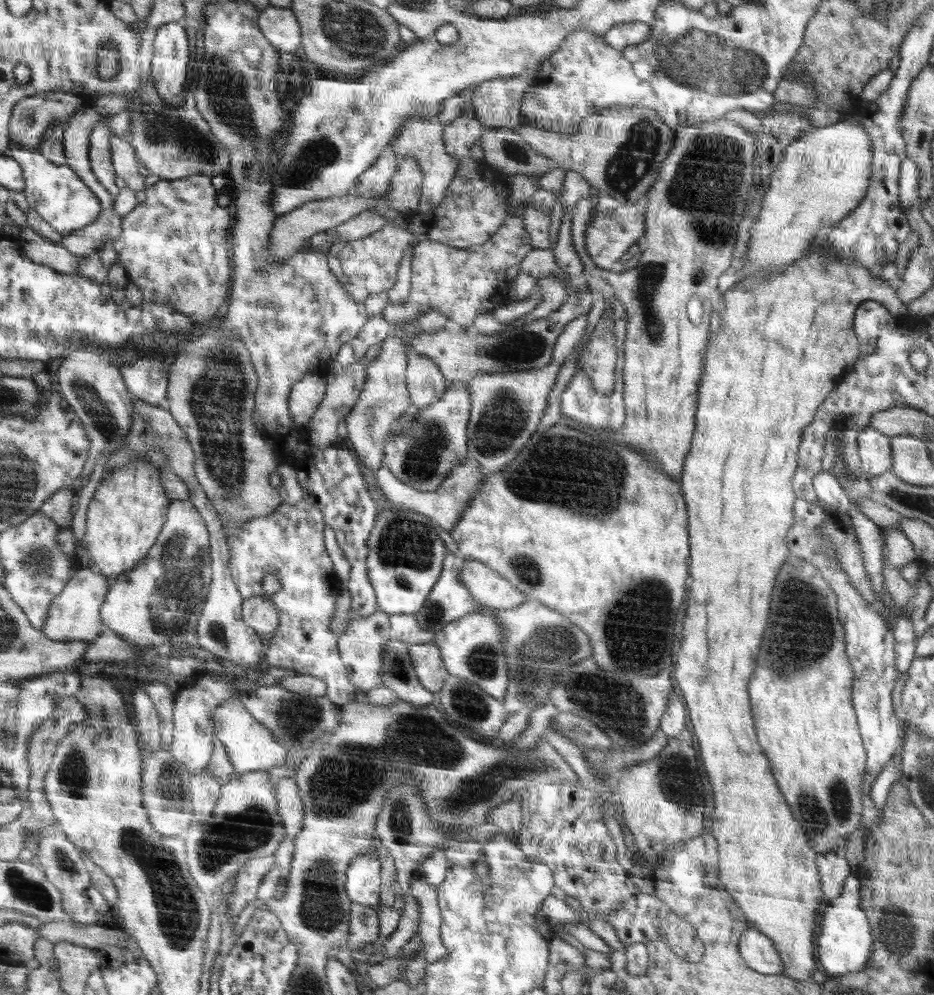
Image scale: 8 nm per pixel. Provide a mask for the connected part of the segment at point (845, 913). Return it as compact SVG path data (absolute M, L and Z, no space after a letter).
M852 871L846 877L842 892L836 899L830 900L822 918L820 936L818 936L818 960L822 968L832 976L844 976L848 973L864 971L872 948L872 934L866 912L862 908L860 881Z

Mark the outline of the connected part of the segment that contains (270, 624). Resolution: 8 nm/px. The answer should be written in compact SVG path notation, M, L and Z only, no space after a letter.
M261 596L244 599L241 613L245 623L268 640L273 637L272 632L277 630L276 624L281 622L279 608L272 601Z

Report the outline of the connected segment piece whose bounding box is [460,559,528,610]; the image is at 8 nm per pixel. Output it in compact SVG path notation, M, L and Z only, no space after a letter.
M466 559L460 577L475 601L495 610L516 608L528 600L526 592L478 560Z

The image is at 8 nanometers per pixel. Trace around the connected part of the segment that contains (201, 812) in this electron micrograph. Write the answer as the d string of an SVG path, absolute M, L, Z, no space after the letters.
M205 770L193 776L191 788L194 818L198 822L208 822L220 798L221 784L212 773Z

